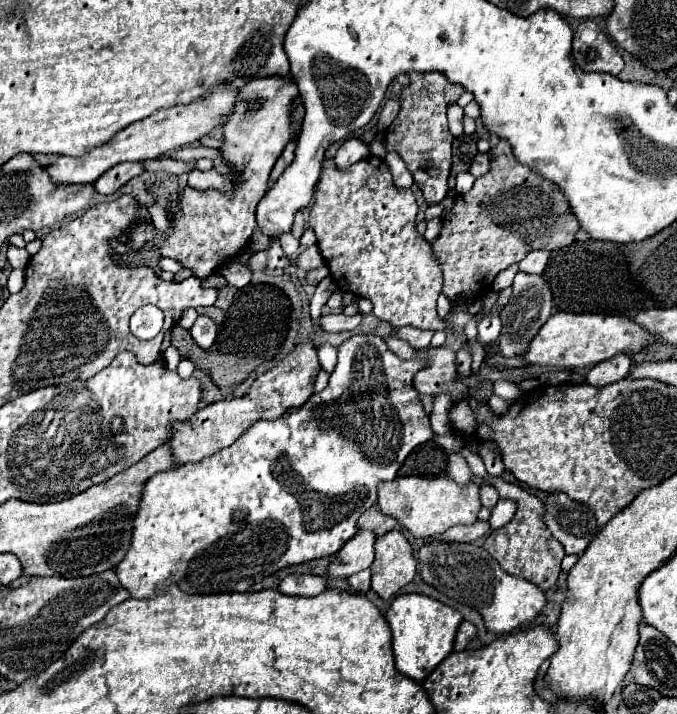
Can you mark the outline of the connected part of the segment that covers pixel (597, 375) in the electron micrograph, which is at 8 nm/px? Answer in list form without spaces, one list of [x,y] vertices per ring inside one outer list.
[[[615,354],[611,360],[603,360],[603,362],[595,364],[587,374],[587,382],[597,388],[619,382],[627,376],[629,366],[631,366],[629,354]]]

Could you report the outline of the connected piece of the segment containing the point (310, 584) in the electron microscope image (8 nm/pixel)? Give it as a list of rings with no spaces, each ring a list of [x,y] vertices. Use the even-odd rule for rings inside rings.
[[[291,574],[279,584],[279,592],[287,596],[317,596],[325,590],[327,580],[315,574]]]

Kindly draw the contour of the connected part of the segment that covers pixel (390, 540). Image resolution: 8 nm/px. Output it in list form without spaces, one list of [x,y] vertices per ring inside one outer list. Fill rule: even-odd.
[[[395,528],[375,540],[375,562],[371,564],[371,572],[371,588],[383,600],[391,600],[415,578],[417,560],[401,530]]]

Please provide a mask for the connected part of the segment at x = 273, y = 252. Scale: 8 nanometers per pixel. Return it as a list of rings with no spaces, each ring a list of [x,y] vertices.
[[[275,242],[269,248],[269,258],[267,258],[267,268],[287,268],[291,262],[285,258],[281,246]]]

